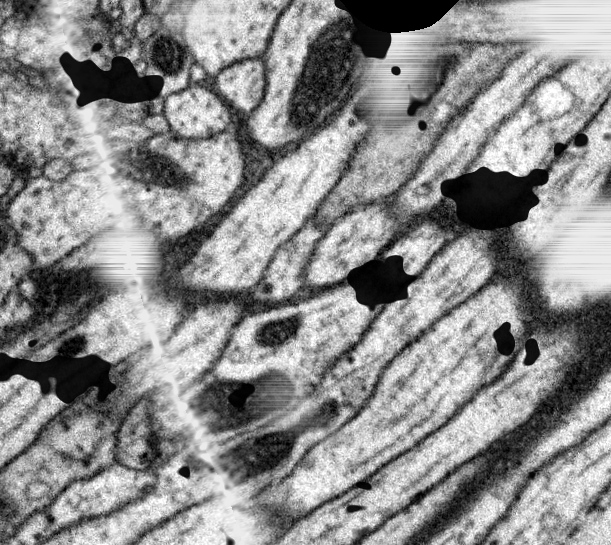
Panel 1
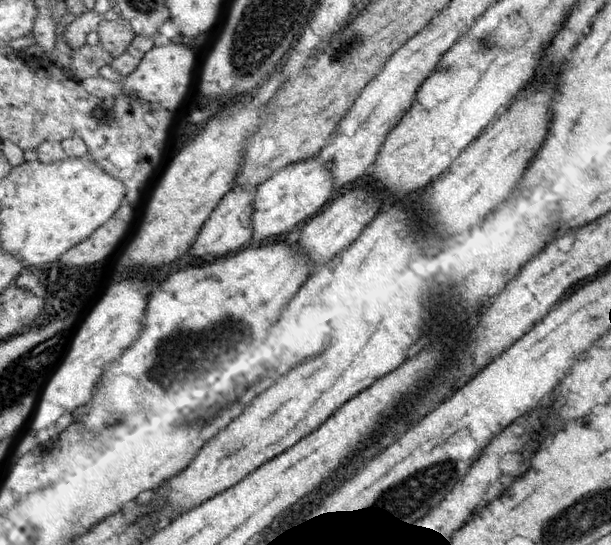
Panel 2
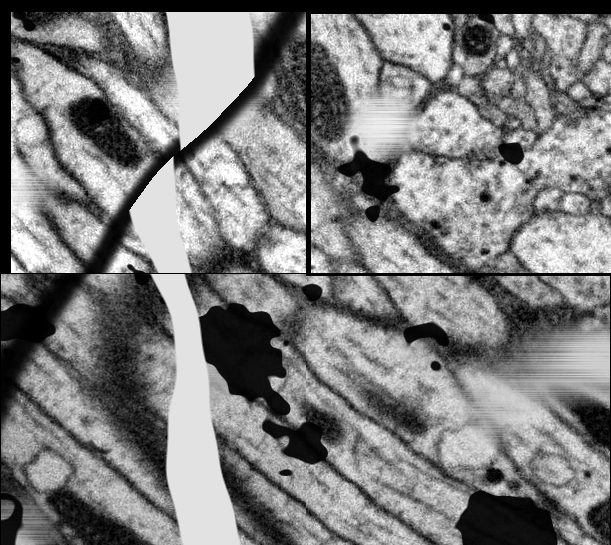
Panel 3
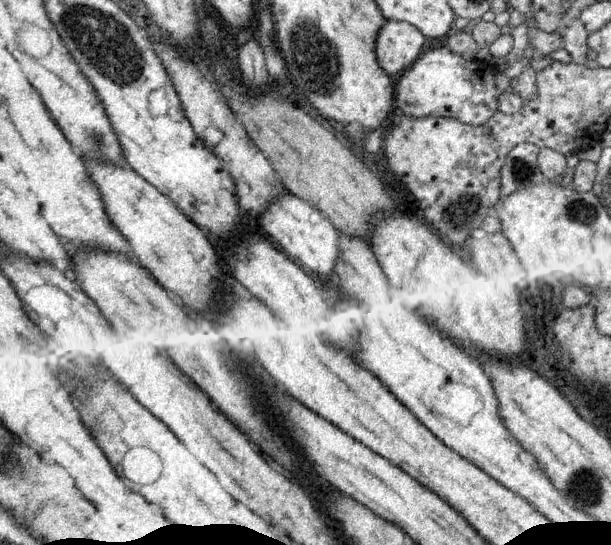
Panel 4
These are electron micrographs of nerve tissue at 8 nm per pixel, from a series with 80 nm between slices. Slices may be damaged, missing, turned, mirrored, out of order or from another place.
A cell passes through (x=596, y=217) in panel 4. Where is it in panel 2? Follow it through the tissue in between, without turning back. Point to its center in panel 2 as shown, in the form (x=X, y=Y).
(x=43, y=210)

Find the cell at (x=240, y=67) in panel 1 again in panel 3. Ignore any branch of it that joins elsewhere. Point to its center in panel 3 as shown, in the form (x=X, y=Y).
(x=403, y=91)

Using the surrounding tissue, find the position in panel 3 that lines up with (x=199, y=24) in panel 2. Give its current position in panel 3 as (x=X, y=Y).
(x=422, y=66)

